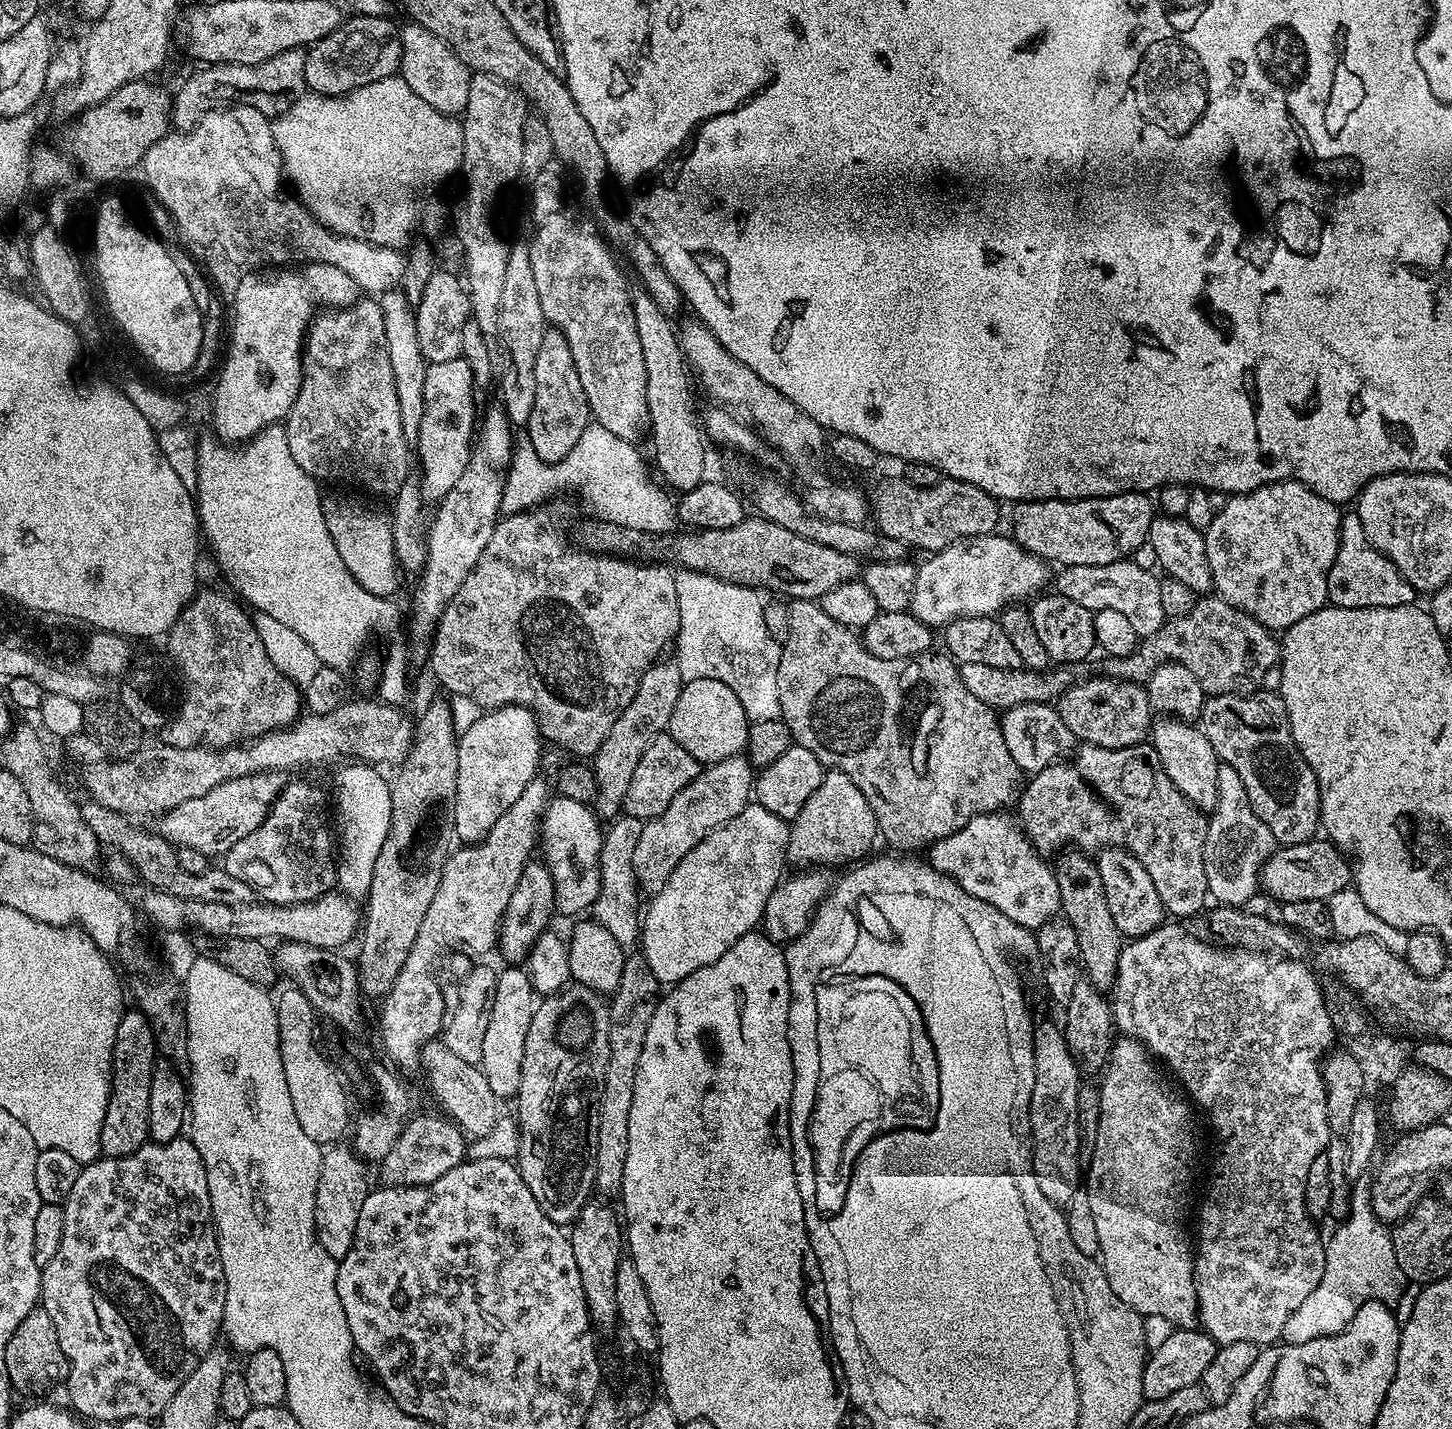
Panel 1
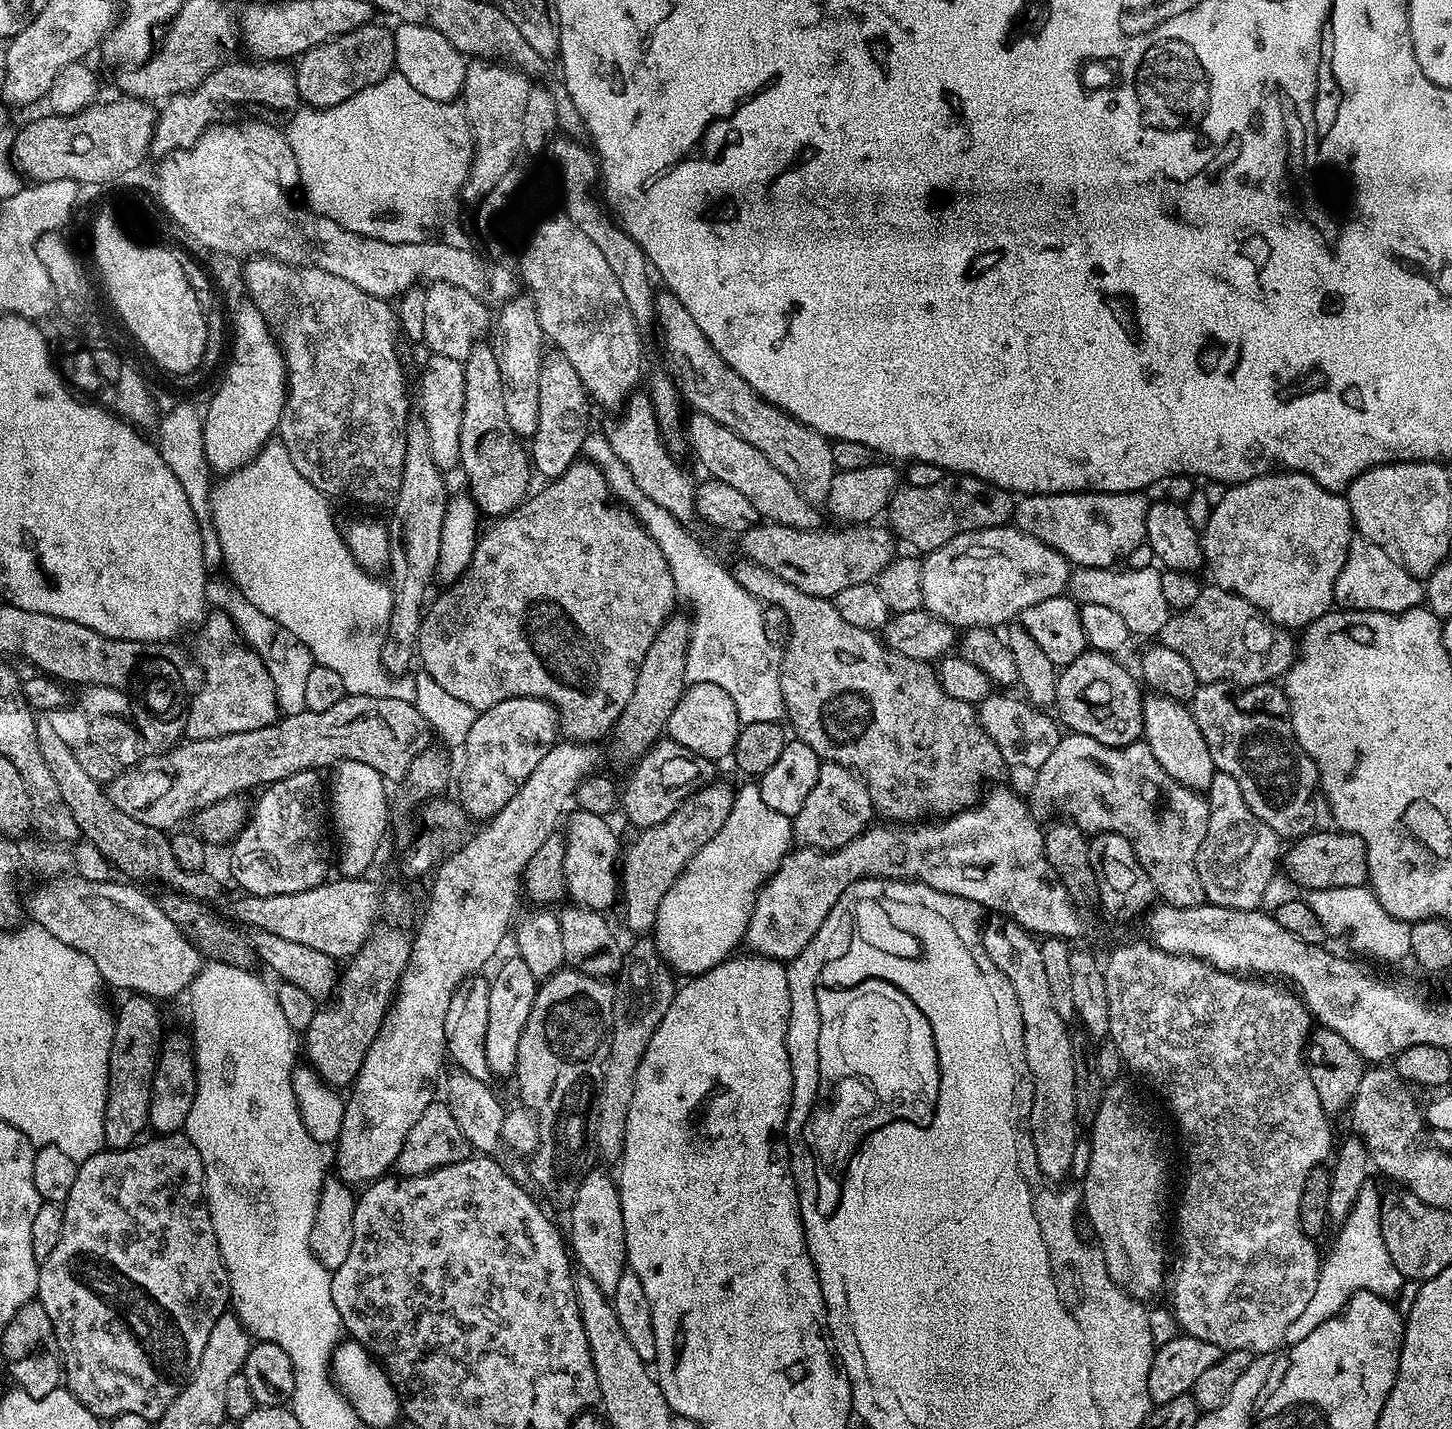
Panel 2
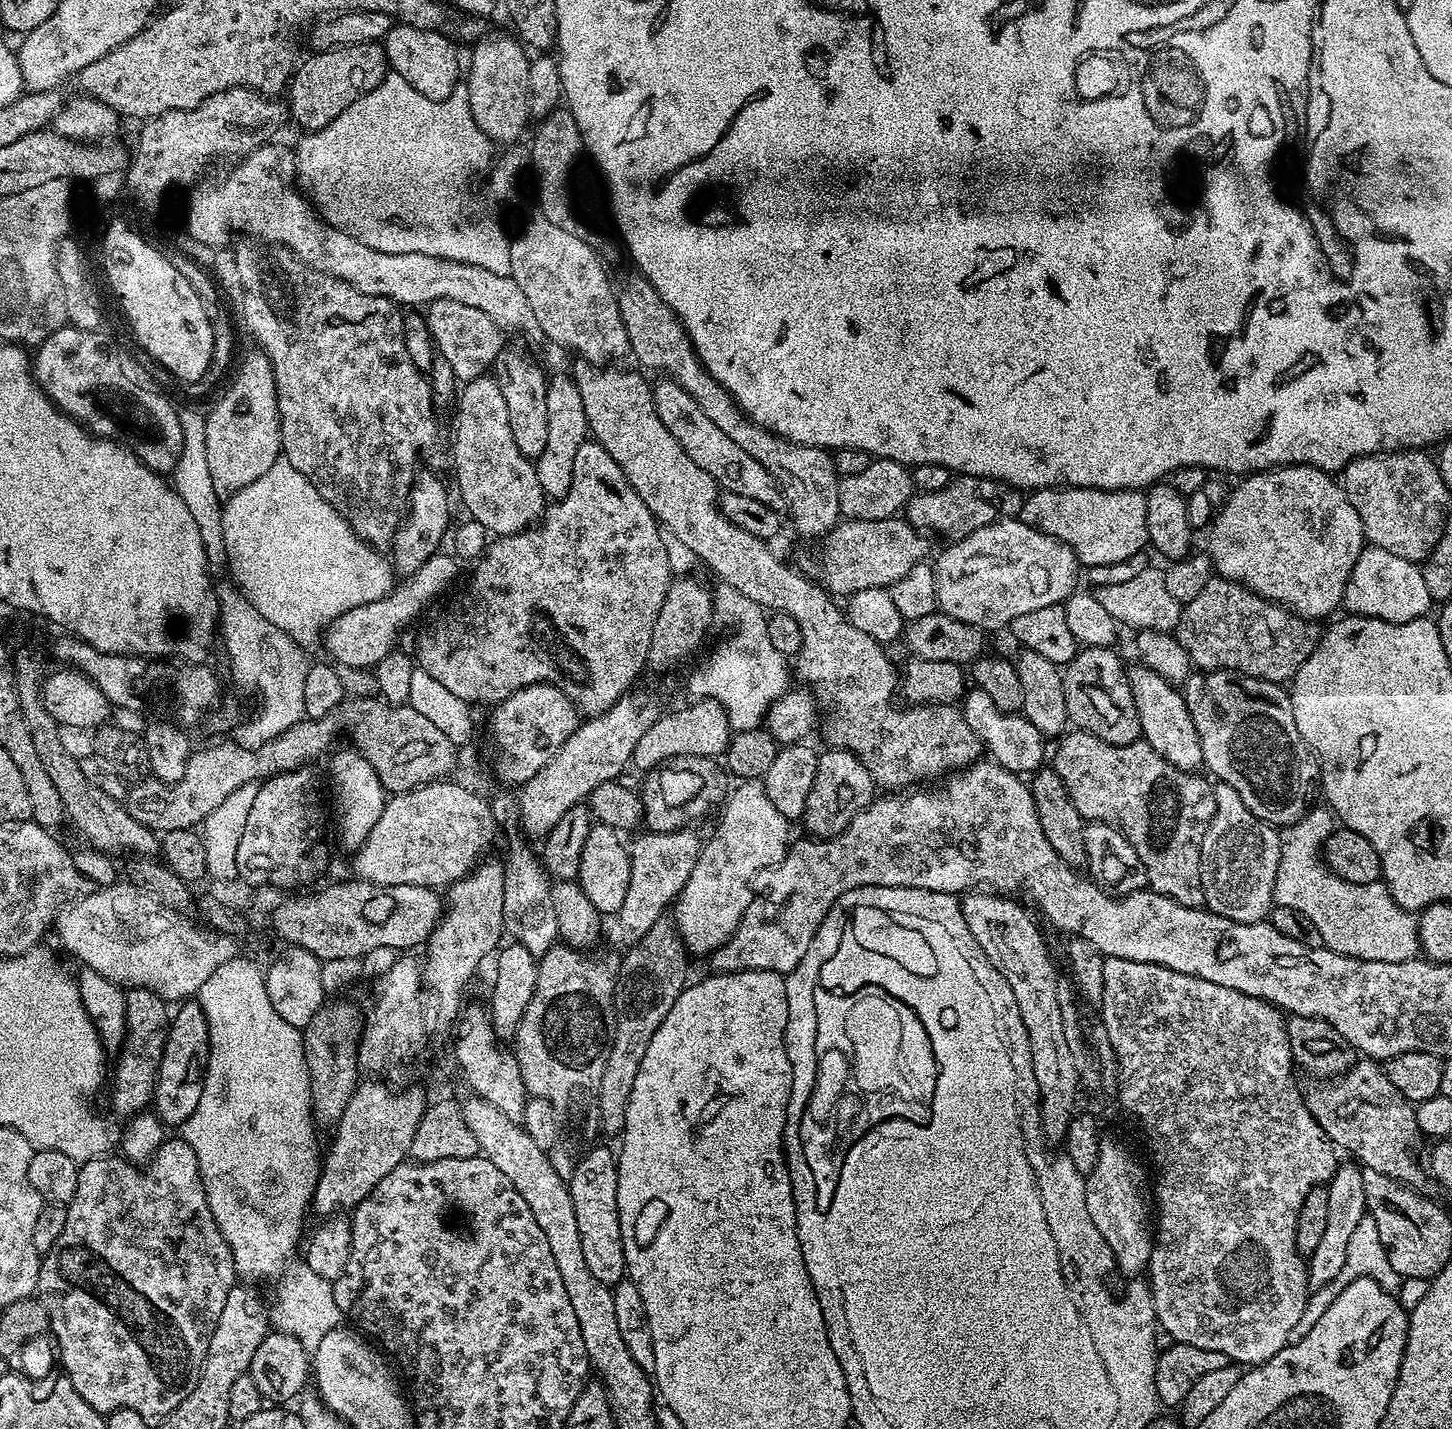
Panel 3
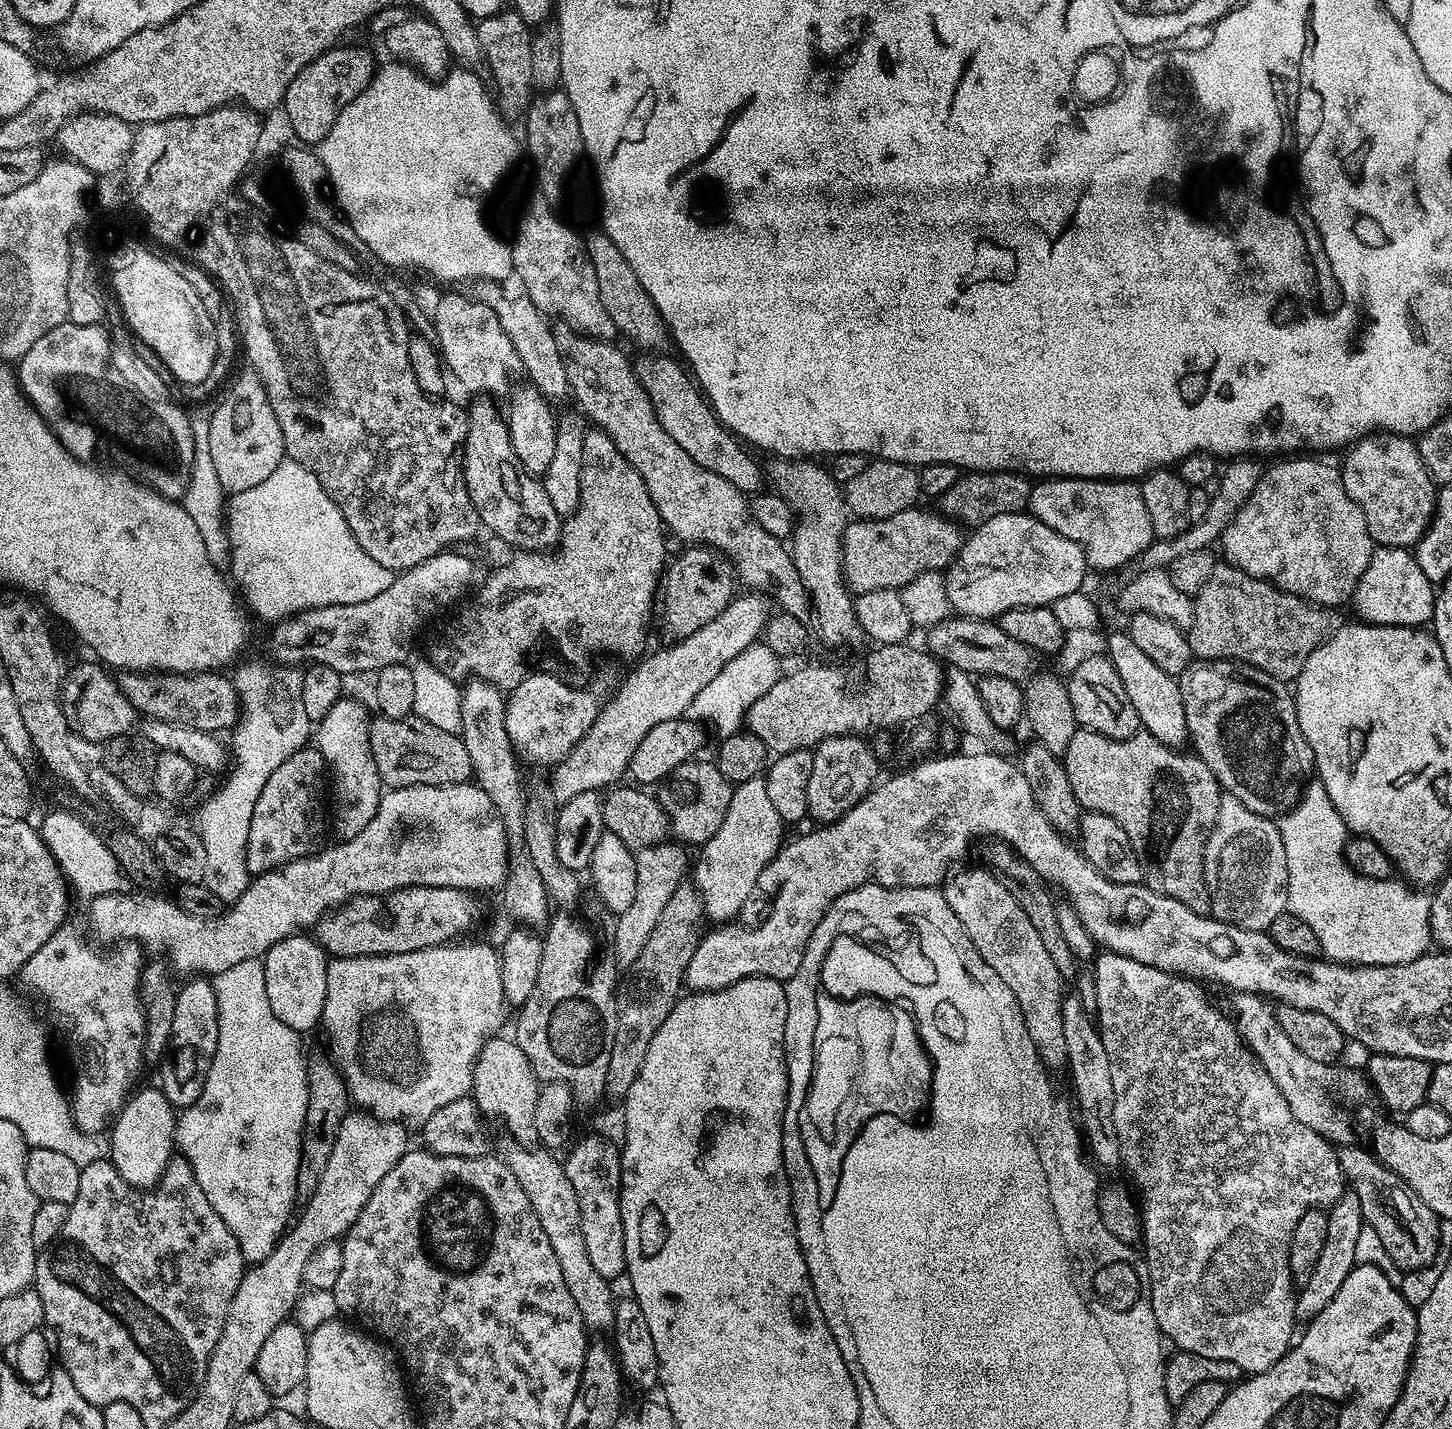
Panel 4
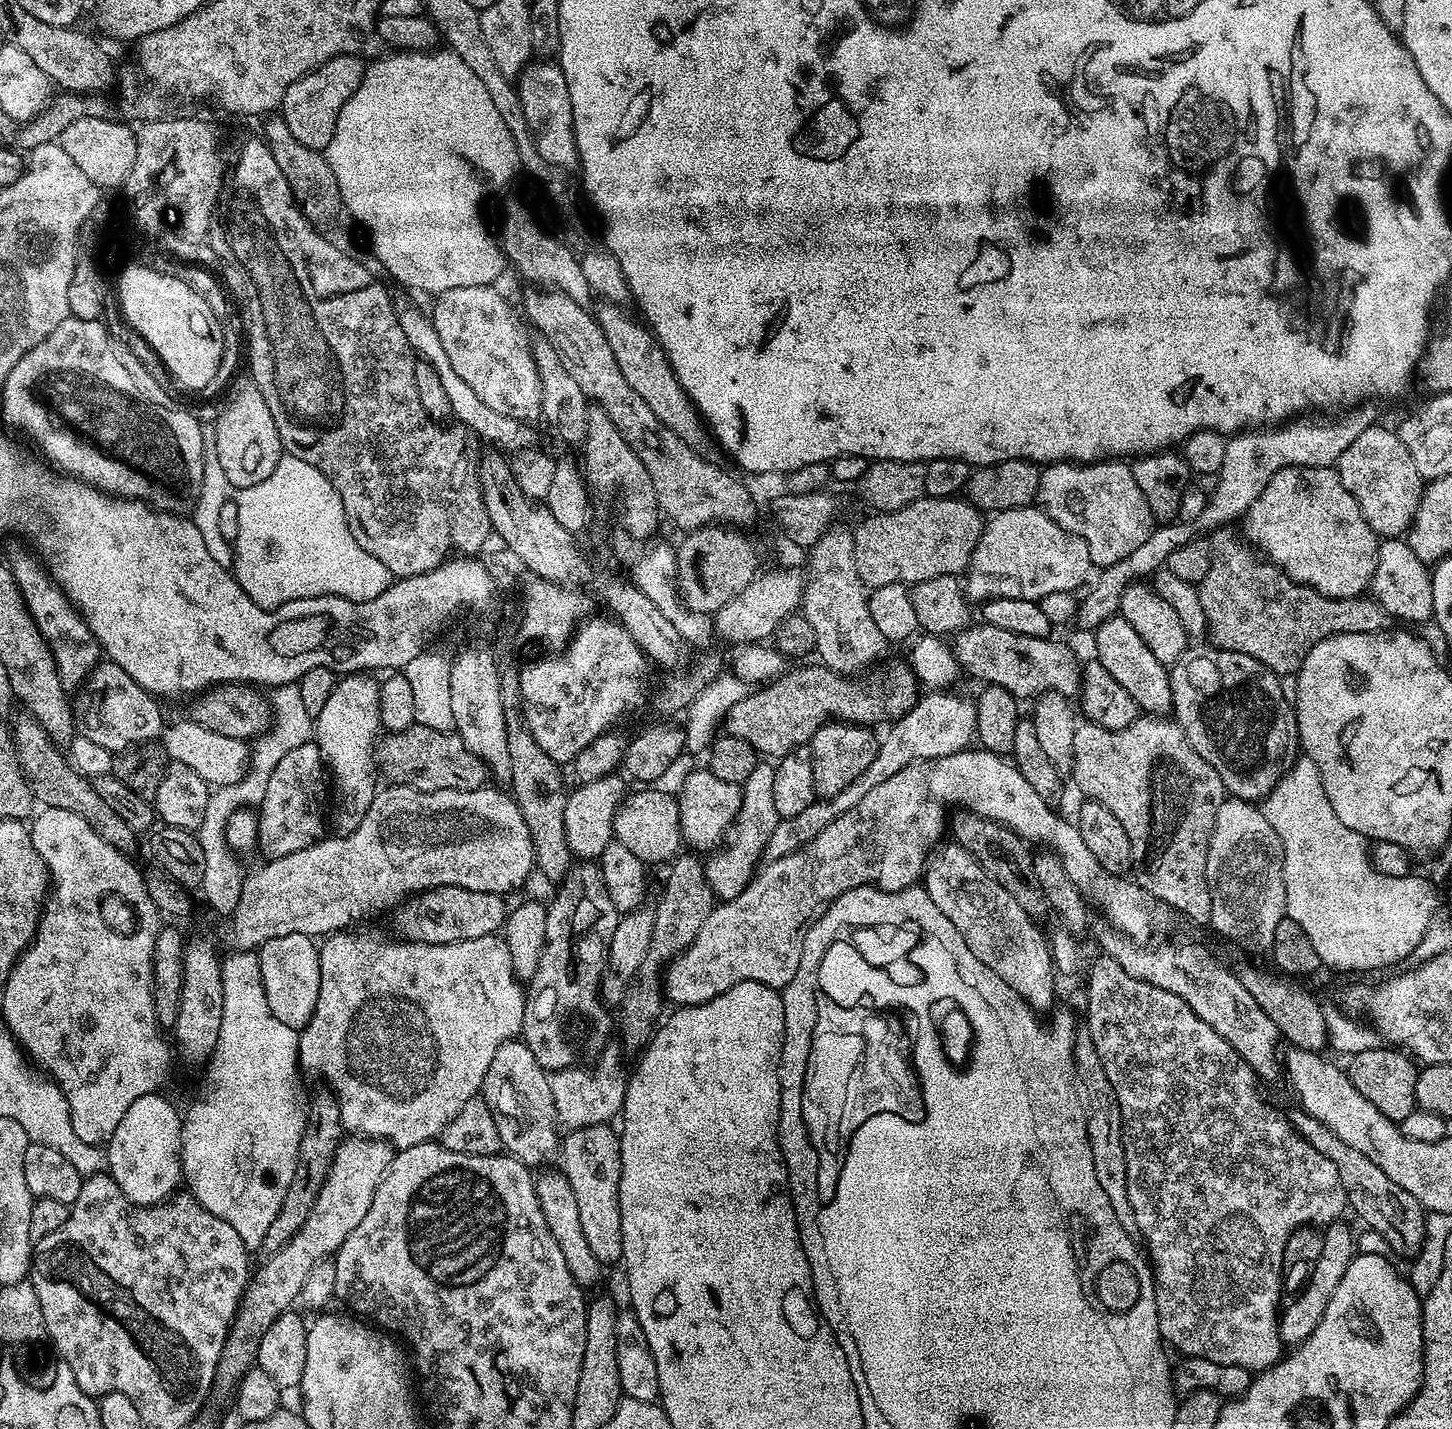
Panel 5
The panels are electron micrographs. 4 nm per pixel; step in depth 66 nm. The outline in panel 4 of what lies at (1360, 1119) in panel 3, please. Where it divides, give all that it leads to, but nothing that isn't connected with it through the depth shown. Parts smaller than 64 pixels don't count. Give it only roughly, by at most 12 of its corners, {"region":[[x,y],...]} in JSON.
{"region":[[1232,992],[1241,1040],[1298,1122],[1353,1143],[1347,1114],[1370,1096],[1363,1071],[1306,1058],[1273,1005]]}

